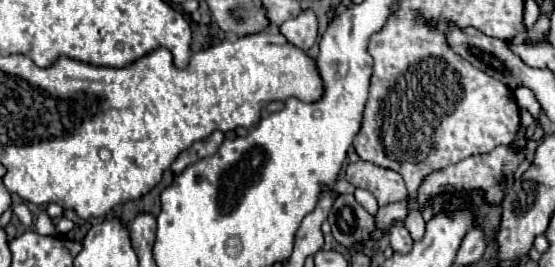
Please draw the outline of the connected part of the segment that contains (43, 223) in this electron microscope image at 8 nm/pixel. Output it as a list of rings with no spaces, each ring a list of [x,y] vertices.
[[[41,211],[41,213],[37,215],[35,227],[37,227],[37,233],[41,233],[41,235],[53,235],[53,233],[55,233],[55,223],[53,223],[53,219],[47,215],[47,211]]]

